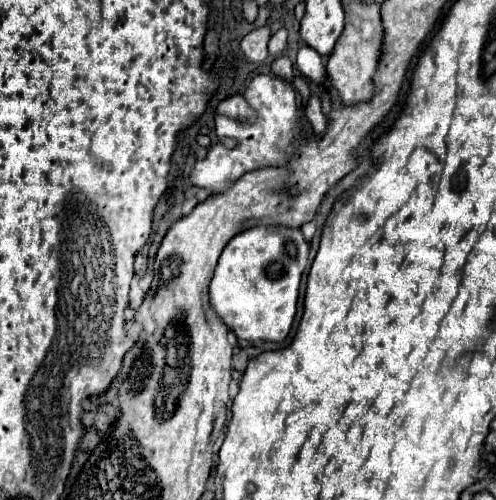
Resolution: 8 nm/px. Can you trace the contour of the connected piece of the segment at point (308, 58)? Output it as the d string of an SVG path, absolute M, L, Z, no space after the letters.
M306 44L300 46L296 61L298 61L298 70L306 78L310 78L316 84L322 84L324 82L324 74L326 74L324 60L322 60L322 56L314 48L310 48Z

